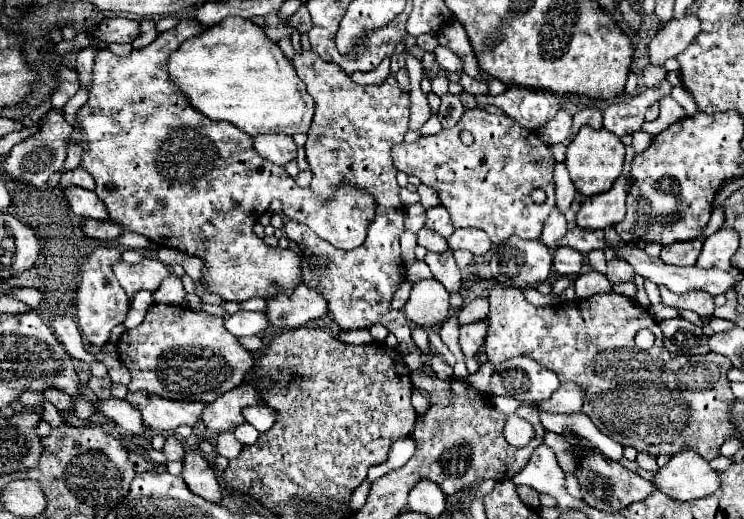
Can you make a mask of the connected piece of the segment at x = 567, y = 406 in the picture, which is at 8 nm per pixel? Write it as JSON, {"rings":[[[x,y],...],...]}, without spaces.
{"rings":[[[564,382],[560,384],[560,388],[552,394],[552,398],[548,398],[546,402],[540,402],[538,408],[542,412],[580,412],[582,410],[582,398],[584,392],[572,384],[572,382]]]}

